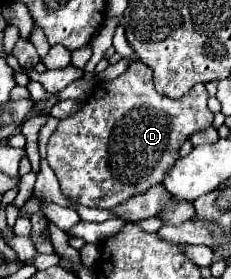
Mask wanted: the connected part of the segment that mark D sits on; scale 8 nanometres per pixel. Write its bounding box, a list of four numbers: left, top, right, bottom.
[47,61,211,209]

